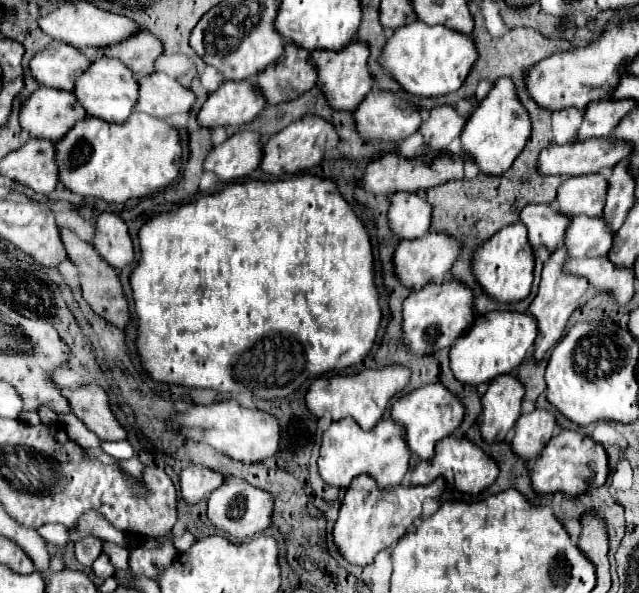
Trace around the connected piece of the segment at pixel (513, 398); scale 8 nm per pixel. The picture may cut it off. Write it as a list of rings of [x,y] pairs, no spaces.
[[[498,375],[488,383],[482,395],[482,417],[480,435],[486,443],[504,441],[506,433],[516,425],[520,417],[520,405],[524,387],[514,375]]]

